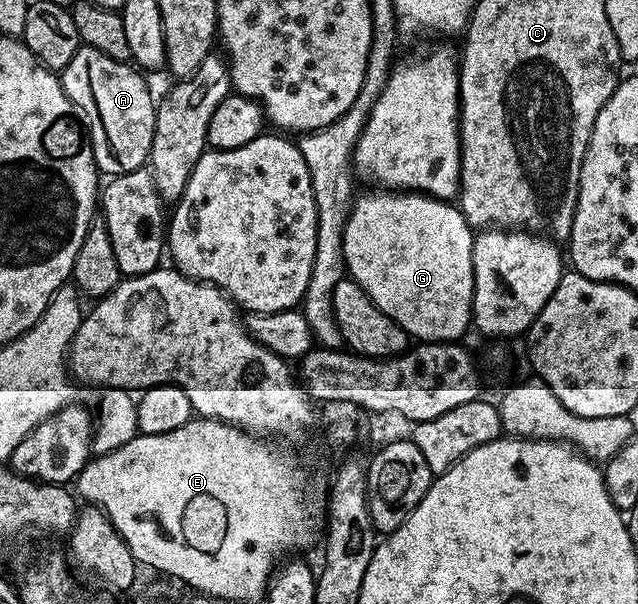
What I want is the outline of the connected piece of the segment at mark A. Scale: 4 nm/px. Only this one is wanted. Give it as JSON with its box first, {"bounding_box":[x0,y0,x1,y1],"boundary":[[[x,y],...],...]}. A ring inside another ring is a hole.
{"bounding_box":[61,45,157,176],"boundary":[[[80,45],[61,77],[69,100],[77,104],[83,115],[83,125],[91,137],[95,167],[107,176],[144,169],[151,157],[157,105],[143,79],[146,77],[134,65],[113,60],[105,56],[105,52],[85,45]]]}

